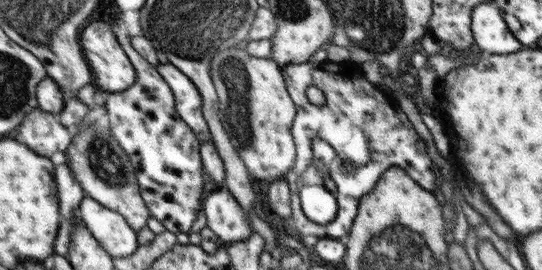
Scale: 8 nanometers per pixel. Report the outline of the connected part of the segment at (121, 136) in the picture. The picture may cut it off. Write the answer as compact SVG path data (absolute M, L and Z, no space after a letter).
M119 20L113 28L119 32L119 40L123 40L123 48L127 48L125 51L137 69L138 78L135 85L127 90L107 94L110 130L127 157L134 162L143 200L149 205L153 217L168 232L189 234L191 224L201 212L201 196L205 186L198 135L179 116L174 94L157 66L152 65L129 44L127 24Z

